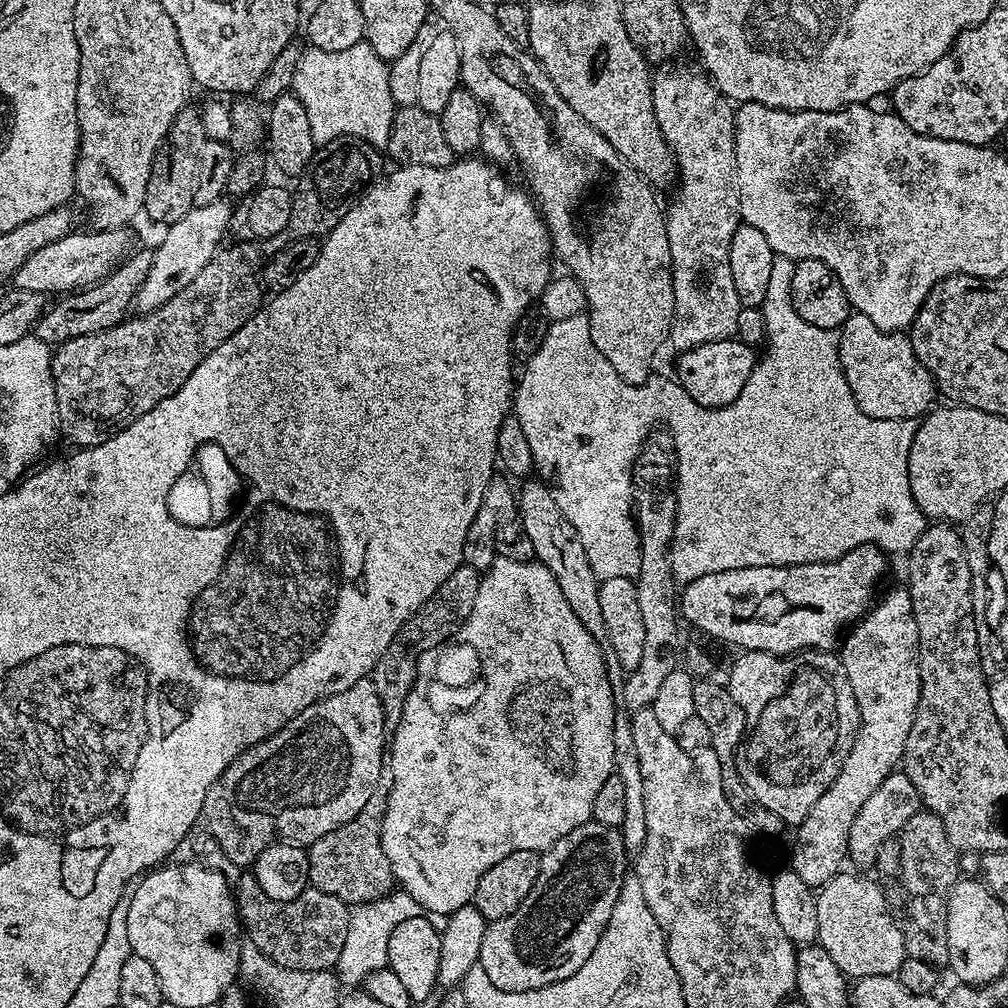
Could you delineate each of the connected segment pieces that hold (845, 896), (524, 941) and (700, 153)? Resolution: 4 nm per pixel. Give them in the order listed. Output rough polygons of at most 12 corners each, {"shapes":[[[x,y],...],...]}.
{"shapes":[[[868,877],[819,889],[818,943],[848,978],[895,976],[904,929]],[[619,828],[545,848],[484,929],[490,982],[527,994],[586,966],[626,883]],[[707,75],[652,78],[677,353],[736,336],[736,114]]]}

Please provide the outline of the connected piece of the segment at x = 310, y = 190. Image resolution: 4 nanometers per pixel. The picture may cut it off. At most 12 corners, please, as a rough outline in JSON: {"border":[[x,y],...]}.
{"border":[[319,145],[290,222],[221,247],[153,312],[55,345],[62,436],[93,448],[177,392],[262,306],[266,257],[323,238],[381,175]]}

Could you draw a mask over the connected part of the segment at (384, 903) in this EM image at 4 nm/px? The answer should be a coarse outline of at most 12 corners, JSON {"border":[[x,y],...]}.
{"border":[[403,890],[355,905],[335,967],[360,986],[388,967],[390,934],[419,914]]}

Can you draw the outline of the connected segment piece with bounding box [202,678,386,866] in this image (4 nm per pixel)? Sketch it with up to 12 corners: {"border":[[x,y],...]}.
{"border":[[372,679],[320,697],[206,794],[255,865],[366,806],[385,766]]}

